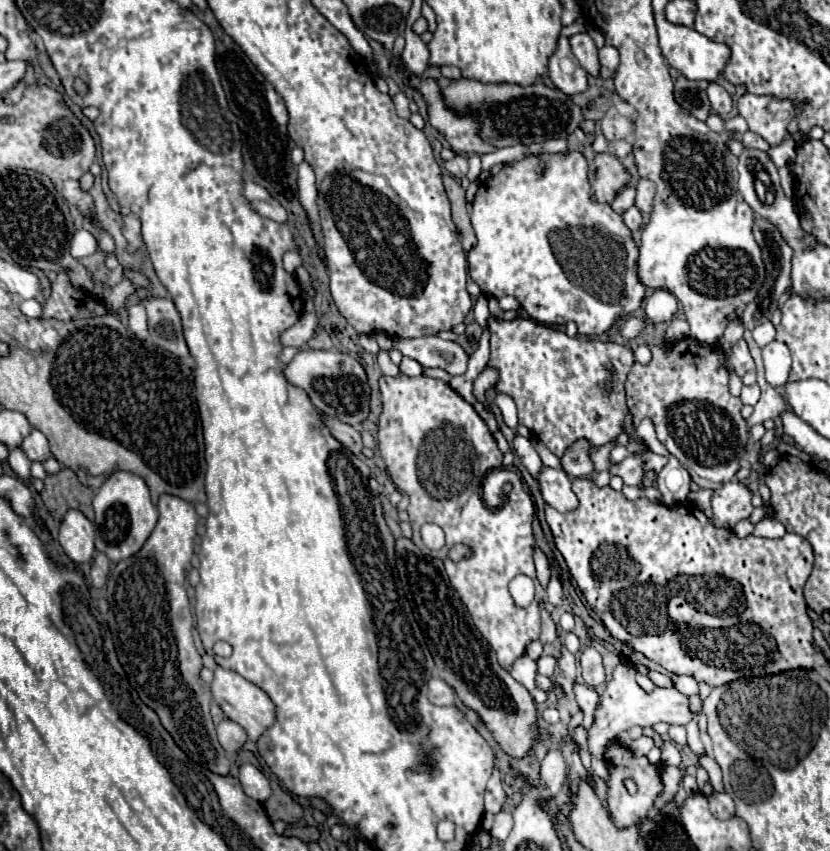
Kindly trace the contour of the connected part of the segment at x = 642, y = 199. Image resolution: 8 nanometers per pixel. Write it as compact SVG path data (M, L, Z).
M639 180L637 182L637 202L635 206L643 212L643 214L651 214L651 204L655 198L655 184L651 184L651 180Z

